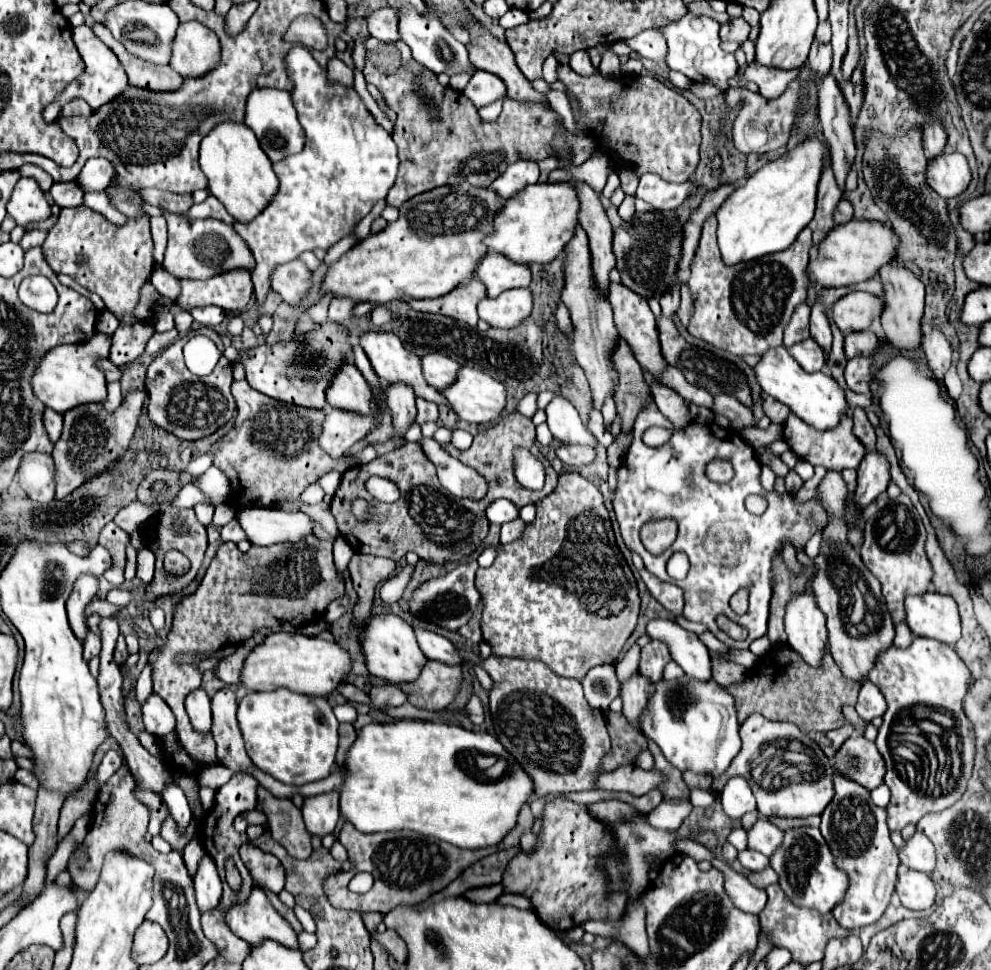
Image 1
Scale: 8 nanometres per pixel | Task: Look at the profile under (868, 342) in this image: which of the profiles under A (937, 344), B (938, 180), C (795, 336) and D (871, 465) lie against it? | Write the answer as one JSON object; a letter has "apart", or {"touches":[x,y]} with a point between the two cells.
{"A":"apart","B":"apart","C":"apart","D":"apart"}

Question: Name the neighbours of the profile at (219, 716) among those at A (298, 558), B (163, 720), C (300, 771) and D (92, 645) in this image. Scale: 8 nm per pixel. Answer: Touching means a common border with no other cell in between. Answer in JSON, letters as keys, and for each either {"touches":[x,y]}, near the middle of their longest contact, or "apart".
{"A":{"touches":[215,746]},"B":"apart","C":{"touches":[242,735]},"D":"apart"}

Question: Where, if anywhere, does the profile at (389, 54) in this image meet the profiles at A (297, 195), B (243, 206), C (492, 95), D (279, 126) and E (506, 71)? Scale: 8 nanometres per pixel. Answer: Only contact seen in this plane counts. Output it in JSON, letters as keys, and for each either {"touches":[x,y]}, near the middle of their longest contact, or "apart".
{"A":{"touches":[397,166]},"B":"apart","C":{"touches":[470,100]},"D":"apart","E":{"touches":[526,102]}}

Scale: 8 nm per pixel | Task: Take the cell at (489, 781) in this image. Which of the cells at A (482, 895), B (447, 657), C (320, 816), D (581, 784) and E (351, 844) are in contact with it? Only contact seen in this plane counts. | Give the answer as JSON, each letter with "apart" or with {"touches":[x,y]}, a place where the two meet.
{"A":"apart","B":"apart","C":{"touches":[339,801]},"D":{"touches":[516,762]},"E":{"touches":[435,836]}}

